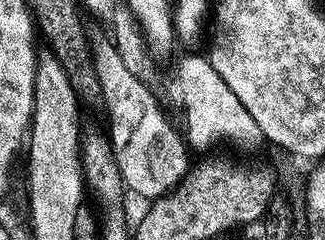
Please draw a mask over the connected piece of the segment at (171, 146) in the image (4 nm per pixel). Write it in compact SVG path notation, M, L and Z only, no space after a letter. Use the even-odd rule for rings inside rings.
M93 37L94 66L102 88L102 104L109 114L110 132L108 139L120 170L125 189L148 200L157 201L167 197L189 177L191 153L183 137L172 128L164 116L155 96L133 75L118 49L107 37ZM154 159L160 162L160 176L156 174Z

